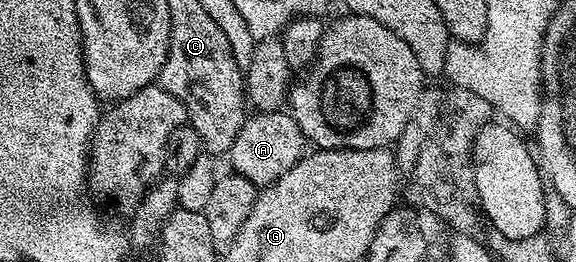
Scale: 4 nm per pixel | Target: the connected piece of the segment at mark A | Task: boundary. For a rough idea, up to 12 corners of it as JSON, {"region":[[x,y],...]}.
{"region":[[289,110],[233,132],[233,174],[261,189],[307,154]]}

